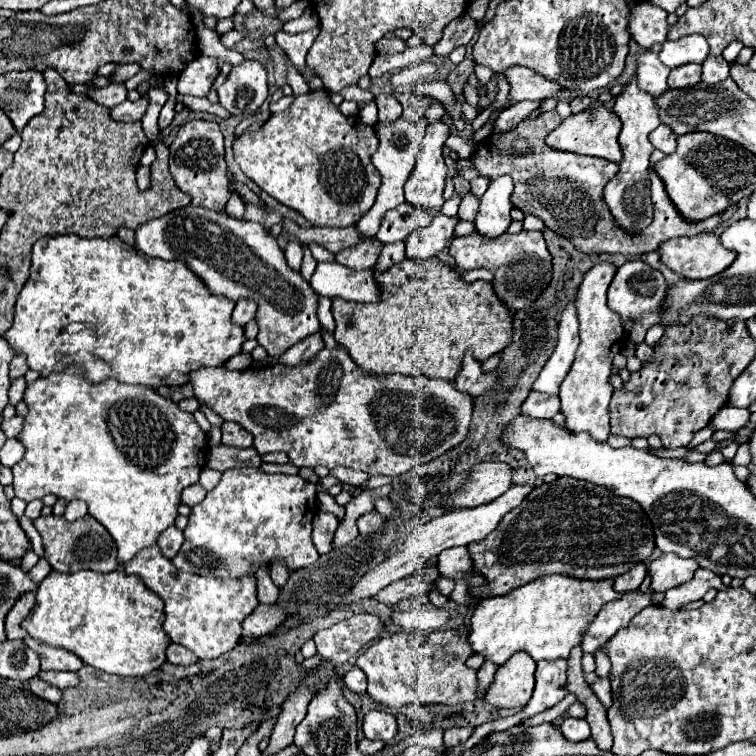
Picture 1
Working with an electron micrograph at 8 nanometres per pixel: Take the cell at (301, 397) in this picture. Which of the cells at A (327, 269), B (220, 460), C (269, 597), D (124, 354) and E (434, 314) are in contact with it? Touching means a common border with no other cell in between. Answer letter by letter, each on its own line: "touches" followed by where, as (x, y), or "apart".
A: apart
B: touches (256, 451)
C: apart
D: touches (202, 367)
E: touches (390, 373)

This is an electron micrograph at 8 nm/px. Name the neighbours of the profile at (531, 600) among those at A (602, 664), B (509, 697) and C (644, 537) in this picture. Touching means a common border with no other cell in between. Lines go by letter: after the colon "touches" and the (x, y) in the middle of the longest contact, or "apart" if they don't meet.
A: apart
B: touches (516, 653)
C: touches (546, 575)

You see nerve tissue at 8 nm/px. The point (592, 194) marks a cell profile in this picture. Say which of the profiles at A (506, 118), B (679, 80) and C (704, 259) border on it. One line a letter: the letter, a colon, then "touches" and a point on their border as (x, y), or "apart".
A: touches (510, 129)
B: apart
C: touches (682, 235)

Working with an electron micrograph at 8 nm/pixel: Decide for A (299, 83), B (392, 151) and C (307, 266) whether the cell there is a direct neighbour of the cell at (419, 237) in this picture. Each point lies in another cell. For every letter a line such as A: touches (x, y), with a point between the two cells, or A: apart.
A: apart
B: apart
C: apart

